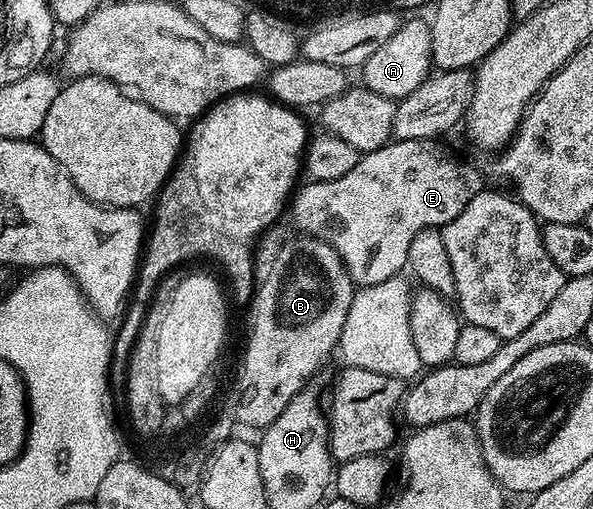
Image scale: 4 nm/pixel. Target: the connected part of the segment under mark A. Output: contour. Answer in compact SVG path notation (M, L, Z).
M403 19L396 34L392 34L392 38L388 38L388 42L384 42L384 46L376 50L376 54L369 56L360 69L361 83L365 88L395 102L412 94L412 90L423 84L431 72L432 34L425 19L423 21Z

